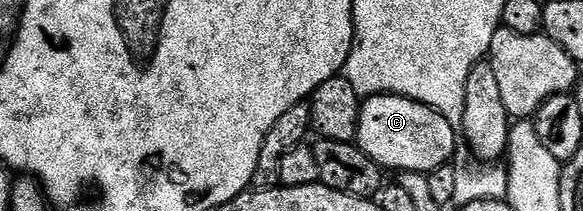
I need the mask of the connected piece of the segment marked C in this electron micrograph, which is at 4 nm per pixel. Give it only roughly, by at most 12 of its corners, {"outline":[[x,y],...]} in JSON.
{"outline":[[397,94],[363,99],[355,143],[385,171],[456,154],[448,115]]}

